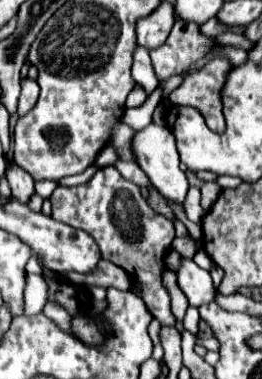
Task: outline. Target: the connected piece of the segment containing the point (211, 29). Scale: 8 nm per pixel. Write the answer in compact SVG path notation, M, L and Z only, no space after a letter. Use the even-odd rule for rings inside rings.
M210 19L210 21L202 23L200 29L202 29L202 35L210 35L210 37L212 37L212 35L218 35L218 33L222 33L222 31L232 31L232 29L228 29L226 25L218 23L218 19Z

